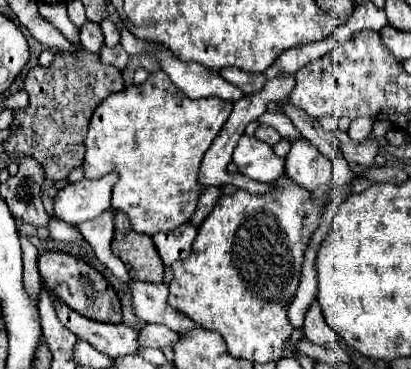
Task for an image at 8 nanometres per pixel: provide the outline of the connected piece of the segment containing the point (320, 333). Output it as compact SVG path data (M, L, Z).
M317 300L307 308L303 330L305 330L305 338L311 340L313 344L319 344L325 348L335 348L339 342L339 336L329 328L329 324L325 324L325 316L323 316Z

